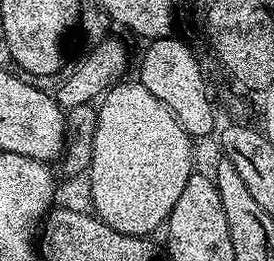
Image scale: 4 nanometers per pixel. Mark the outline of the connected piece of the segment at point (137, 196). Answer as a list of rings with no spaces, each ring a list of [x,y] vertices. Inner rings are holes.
[[[138,80],[128,81],[113,86],[99,103],[92,165],[86,177],[95,217],[123,234],[152,236],[167,223],[186,180],[194,172],[194,142],[162,100],[146,92]]]

